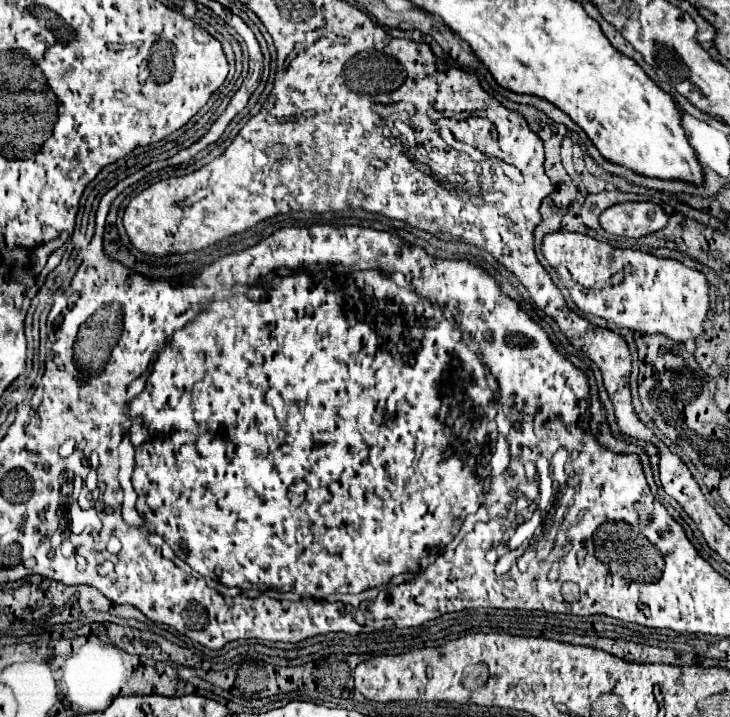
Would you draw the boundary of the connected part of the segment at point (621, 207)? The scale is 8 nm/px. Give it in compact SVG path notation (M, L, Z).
M650 201L618 203L600 215L600 225L606 233L618 237L644 237L666 227L664 209Z

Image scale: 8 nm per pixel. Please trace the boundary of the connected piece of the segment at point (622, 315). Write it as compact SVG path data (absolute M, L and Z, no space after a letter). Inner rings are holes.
M570 231L544 235L542 255L568 287L572 301L586 315L602 317L632 331L662 333L679 342L696 339L704 332L709 287L706 277L696 269L636 249L616 249L588 235Z

